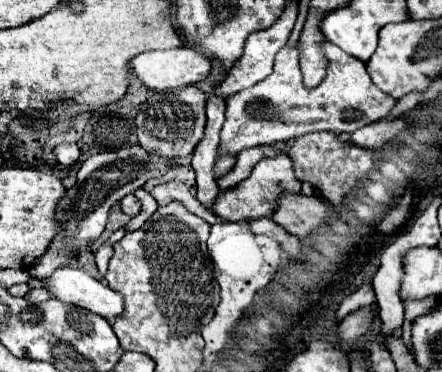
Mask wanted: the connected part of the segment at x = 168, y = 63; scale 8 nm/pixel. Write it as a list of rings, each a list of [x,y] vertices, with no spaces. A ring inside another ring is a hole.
[[[175,48],[175,50],[157,50],[157,52],[143,52],[131,58],[129,62],[129,78],[137,78],[143,88],[153,92],[167,92],[177,90],[187,84],[195,84],[203,80],[211,70],[211,60],[191,48]]]

